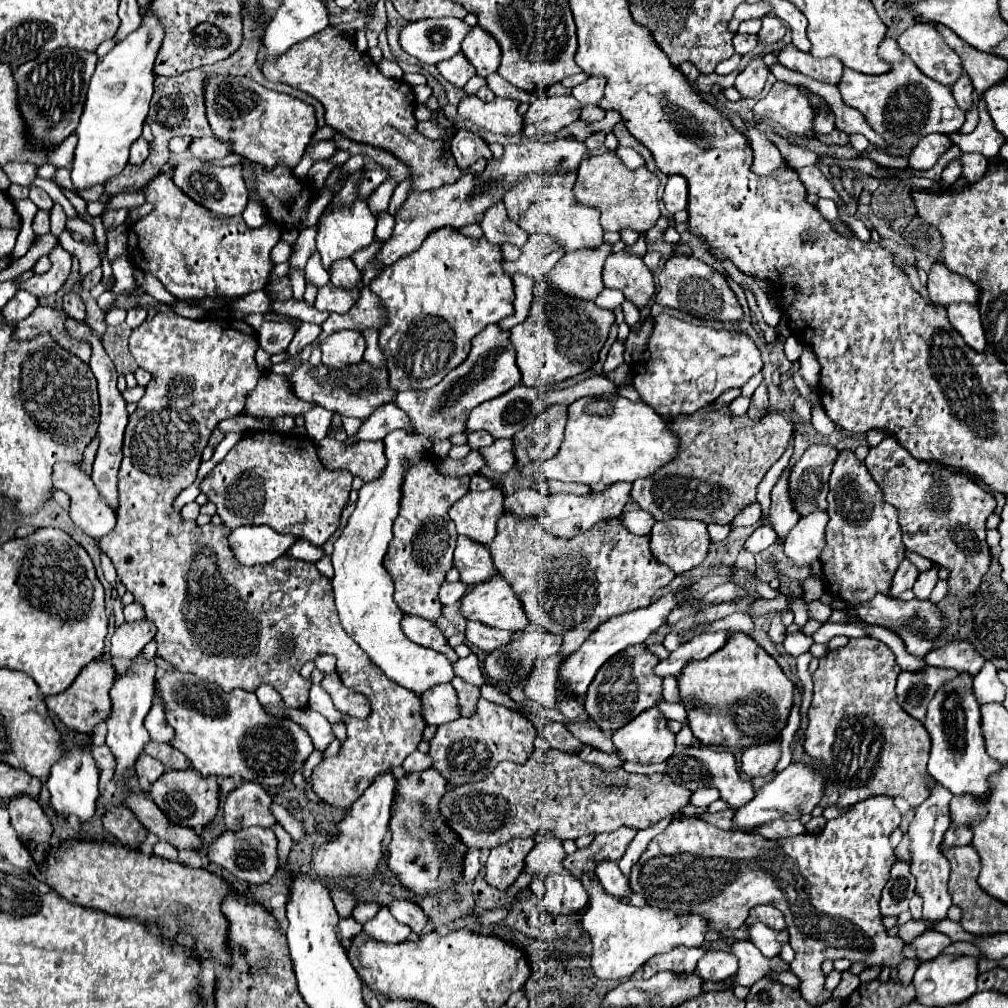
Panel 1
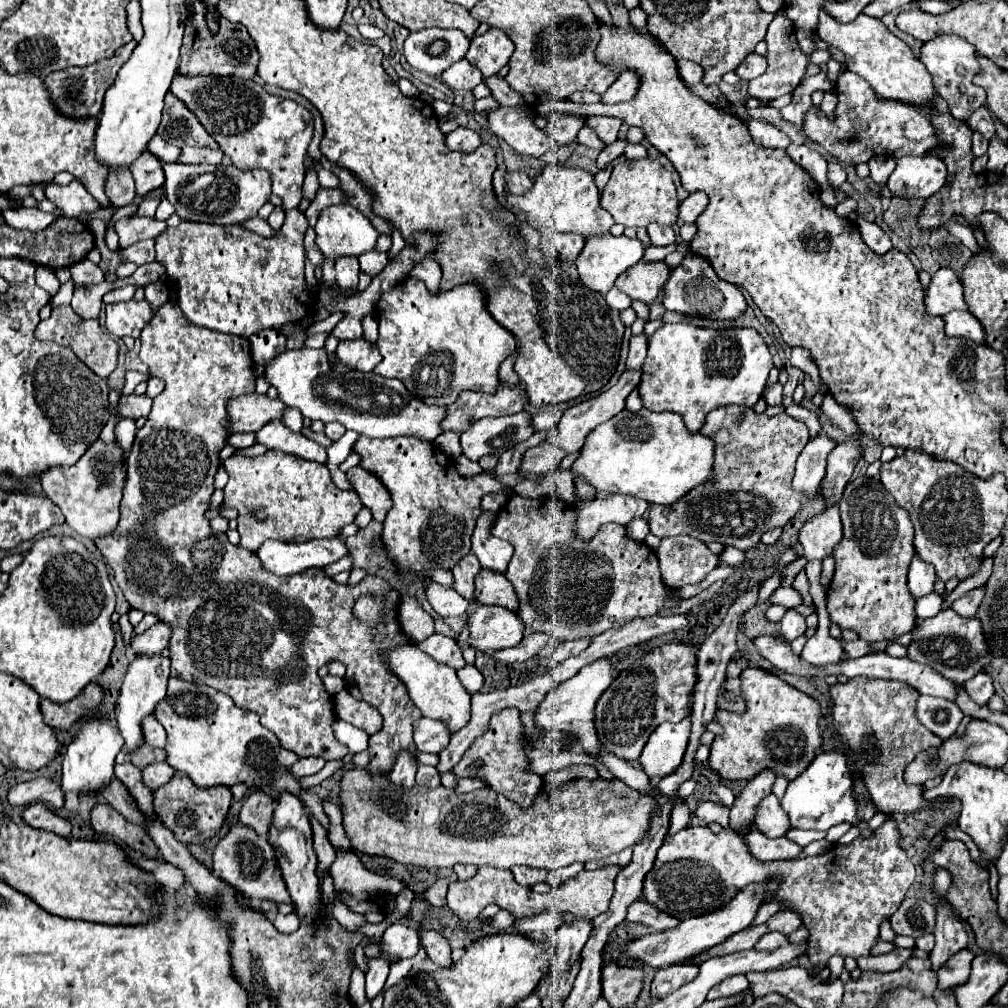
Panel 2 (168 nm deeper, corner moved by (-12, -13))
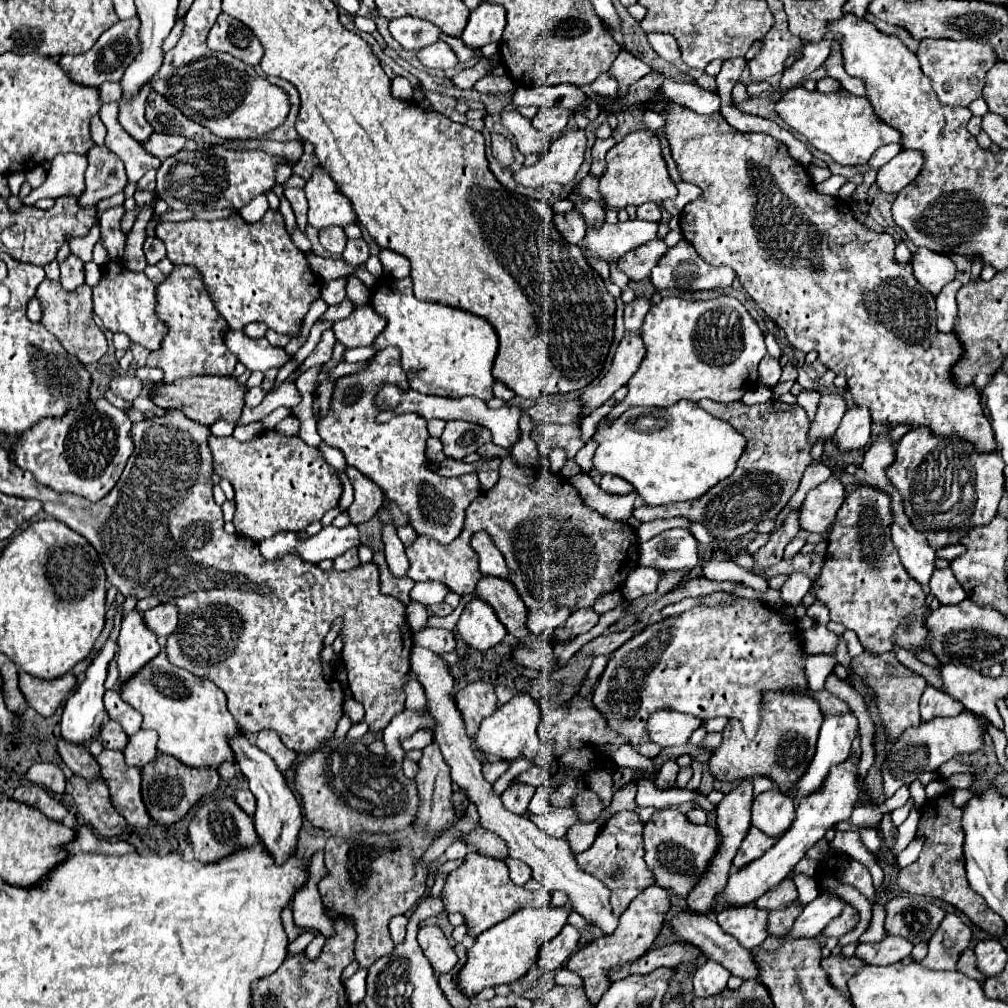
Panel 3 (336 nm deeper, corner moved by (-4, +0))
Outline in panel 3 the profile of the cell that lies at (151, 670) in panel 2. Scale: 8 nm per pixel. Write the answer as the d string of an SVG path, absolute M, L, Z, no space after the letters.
M131 611L121 621L119 631L119 649L117 649L117 665L119 665L119 681L115 691L121 691L121 685L127 683L143 665L147 665L155 655L159 655L161 647L153 631L149 631L143 623L141 613Z

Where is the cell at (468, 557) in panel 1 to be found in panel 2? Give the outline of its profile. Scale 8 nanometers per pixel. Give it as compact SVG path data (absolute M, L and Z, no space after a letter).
M487 570L479 572L479 576L475 578L475 596L479 604L503 606L509 608L511 612L519 612L519 602L513 584L505 576L499 576L497 572Z

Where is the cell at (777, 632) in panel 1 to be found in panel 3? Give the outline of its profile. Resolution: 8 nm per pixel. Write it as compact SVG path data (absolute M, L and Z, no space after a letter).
M803 573L789 575L787 583L781 587L781 599L783 599L785 607L797 607L809 589L811 589L809 577L805 577Z

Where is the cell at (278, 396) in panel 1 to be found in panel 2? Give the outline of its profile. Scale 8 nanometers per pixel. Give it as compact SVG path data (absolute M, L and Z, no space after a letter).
M247 394L227 400L229 434L237 432L257 432L271 420L279 420L285 404L277 398L271 400L265 394Z

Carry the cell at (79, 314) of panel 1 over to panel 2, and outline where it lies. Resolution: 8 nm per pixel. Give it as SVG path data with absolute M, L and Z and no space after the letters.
M101 282L101 284L91 284L91 286L77 286L73 300L71 300L71 308L83 316L83 320L89 318L97 318L99 316L99 308L101 308L101 298L103 294L107 294L109 290L115 290L115 284L109 282Z

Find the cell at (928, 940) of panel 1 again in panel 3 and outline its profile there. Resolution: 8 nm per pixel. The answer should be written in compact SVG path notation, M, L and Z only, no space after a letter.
M973 949L963 951L963 955L959 955L957 971L961 971L963 975L967 975L967 977L971 977L971 979L979 981L979 983L983 983L983 981L985 981L985 979L983 979L983 975L981 975L981 973L977 971L977 967L975 967L975 955L973 955Z

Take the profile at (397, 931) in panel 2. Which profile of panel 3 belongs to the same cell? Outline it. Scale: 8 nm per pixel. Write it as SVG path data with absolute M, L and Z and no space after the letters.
M397 915L397 917L391 919L389 931L391 931L391 939L395 943L403 943L403 939L405 939L405 927L407 927L407 917L405 915Z

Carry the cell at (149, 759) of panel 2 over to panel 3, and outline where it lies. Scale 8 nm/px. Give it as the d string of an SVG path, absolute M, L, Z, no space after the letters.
M111 721L111 723L105 723L103 729L101 729L101 741L107 749L117 749L117 751L123 751L123 747L127 745L127 733L119 727L119 723Z

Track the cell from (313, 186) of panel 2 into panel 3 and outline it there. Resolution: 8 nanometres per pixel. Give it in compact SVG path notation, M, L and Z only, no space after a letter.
M285 189L285 197L289 199L289 203L295 211L299 231L305 231L305 227L307 227L307 199L305 199L303 189Z

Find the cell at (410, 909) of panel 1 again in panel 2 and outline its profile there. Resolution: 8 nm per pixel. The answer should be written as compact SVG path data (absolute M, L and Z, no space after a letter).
M419 930L421 934L421 944L427 950L427 956L441 968L449 968L451 966L451 946L449 942L433 930Z

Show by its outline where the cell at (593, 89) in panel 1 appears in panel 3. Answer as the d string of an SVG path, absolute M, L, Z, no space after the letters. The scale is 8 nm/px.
M625 47L621 49L621 53L617 55L615 63L611 65L611 69L607 71L611 77L617 79L619 85L633 85L637 79L641 79L643 75L647 75L651 71L649 65L645 65L639 57L631 55Z

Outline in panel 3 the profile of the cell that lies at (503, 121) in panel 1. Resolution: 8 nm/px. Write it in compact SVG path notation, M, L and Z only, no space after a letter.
M517 109L503 111L501 123L513 135L513 139L517 143L517 149L523 155L527 155L527 153L541 153L543 155L547 151L545 135L541 131L535 131L535 127L531 127L531 119L523 117Z

